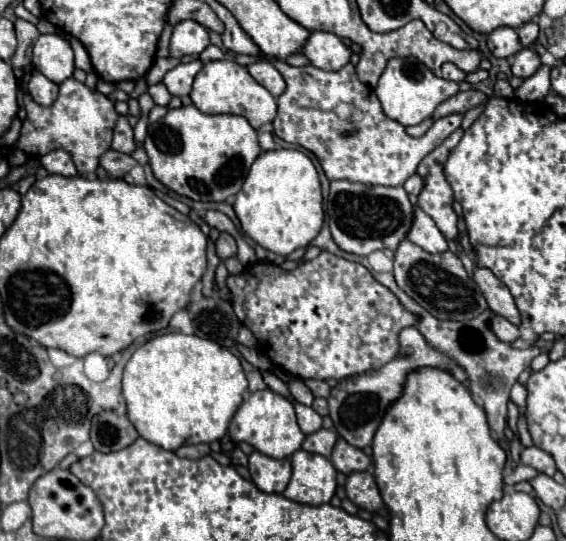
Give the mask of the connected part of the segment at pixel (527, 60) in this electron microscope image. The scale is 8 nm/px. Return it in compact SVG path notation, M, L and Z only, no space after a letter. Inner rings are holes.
M522 48L520 52L514 54L512 60L512 74L520 78L532 76L540 66L540 56L532 48Z

